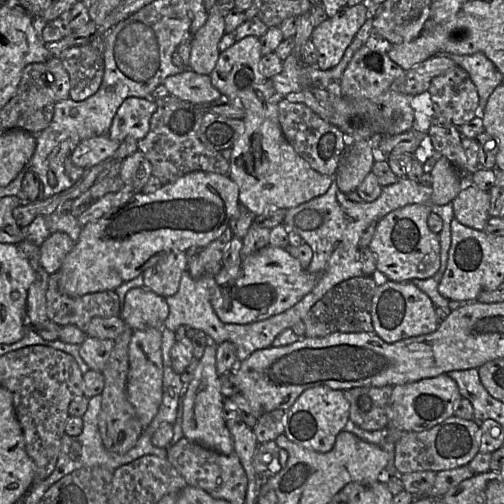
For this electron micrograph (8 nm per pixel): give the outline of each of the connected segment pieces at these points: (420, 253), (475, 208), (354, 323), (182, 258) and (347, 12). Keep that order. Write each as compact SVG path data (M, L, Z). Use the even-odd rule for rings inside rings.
M410 204L388 213L378 222L368 247L376 256L377 271L389 281L407 282L432 278L440 268L440 240L438 234L428 227L430 213L431 205Z
M465 184L452 202L454 218L462 225L483 231L490 218L490 195L472 184Z
M372 276L347 279L331 288L318 300L303 318L305 337L325 337L335 332L374 332L372 325L372 299L377 283Z
M186 252L171 253L142 273L144 287L164 298L173 296L179 289L185 270Z
M364 3L346 6L313 29L311 40L317 51L319 69L329 70L340 62L365 23L367 11Z

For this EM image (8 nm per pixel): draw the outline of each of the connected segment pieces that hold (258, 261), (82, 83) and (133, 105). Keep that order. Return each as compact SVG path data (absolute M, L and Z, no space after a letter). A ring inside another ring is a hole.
M270 245L244 257L240 267L223 267L214 280L211 305L222 322L235 324L264 320L283 312L299 302L317 284L317 277L304 269L286 248Z
M91 45L68 48L59 58L70 79L70 99L80 102L94 95L104 76L104 60Z
M128 97L118 108L108 132L110 139L122 142L127 136L143 139L150 128L150 120L156 111L155 99Z

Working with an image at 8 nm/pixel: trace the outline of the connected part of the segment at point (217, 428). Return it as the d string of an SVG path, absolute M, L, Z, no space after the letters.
M209 340L199 359L192 380L186 385L183 399L182 431L184 437L203 447L228 455L234 453L234 442L224 418L224 396L216 369L216 343Z

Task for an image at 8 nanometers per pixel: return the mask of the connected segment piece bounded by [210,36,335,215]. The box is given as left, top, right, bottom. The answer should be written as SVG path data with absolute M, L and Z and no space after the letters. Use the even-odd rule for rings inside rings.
M247 36L220 53L210 74L212 85L244 110L245 131L232 146L229 177L238 185L240 204L255 215L295 208L325 194L335 179L312 169L285 139L278 117L278 104L283 98L261 73L261 58L259 38Z

